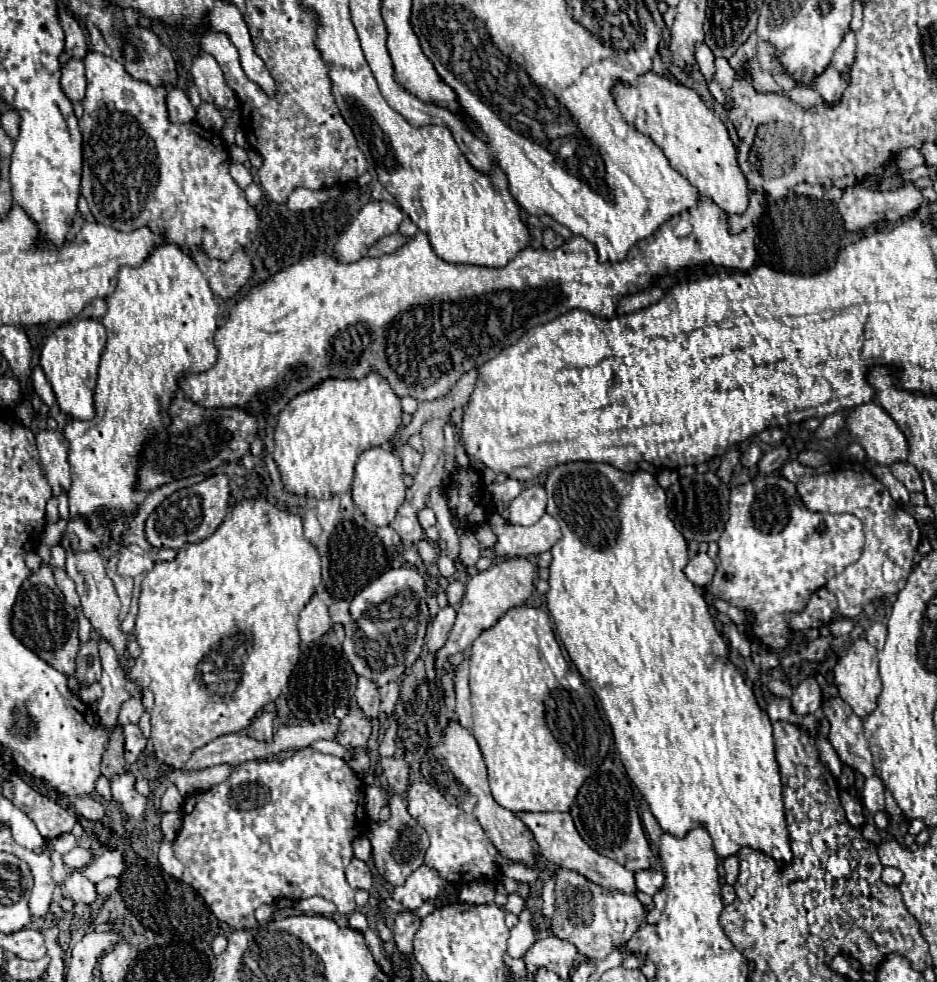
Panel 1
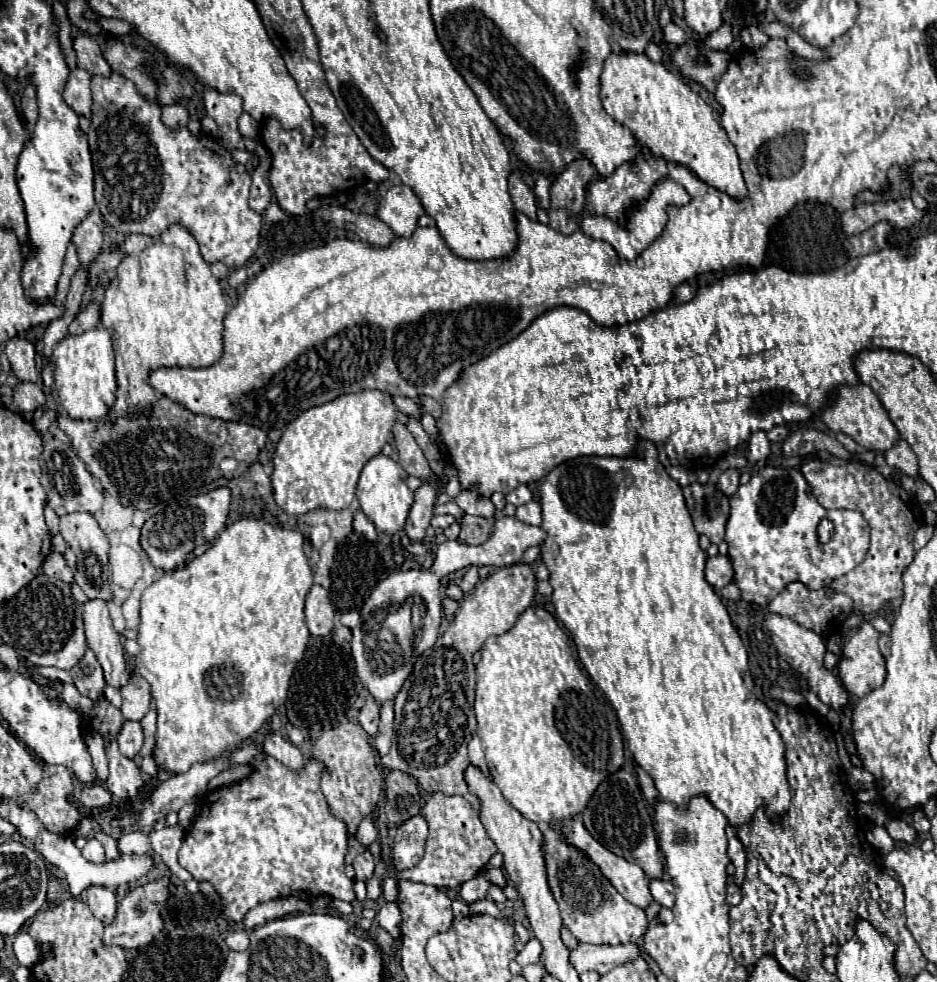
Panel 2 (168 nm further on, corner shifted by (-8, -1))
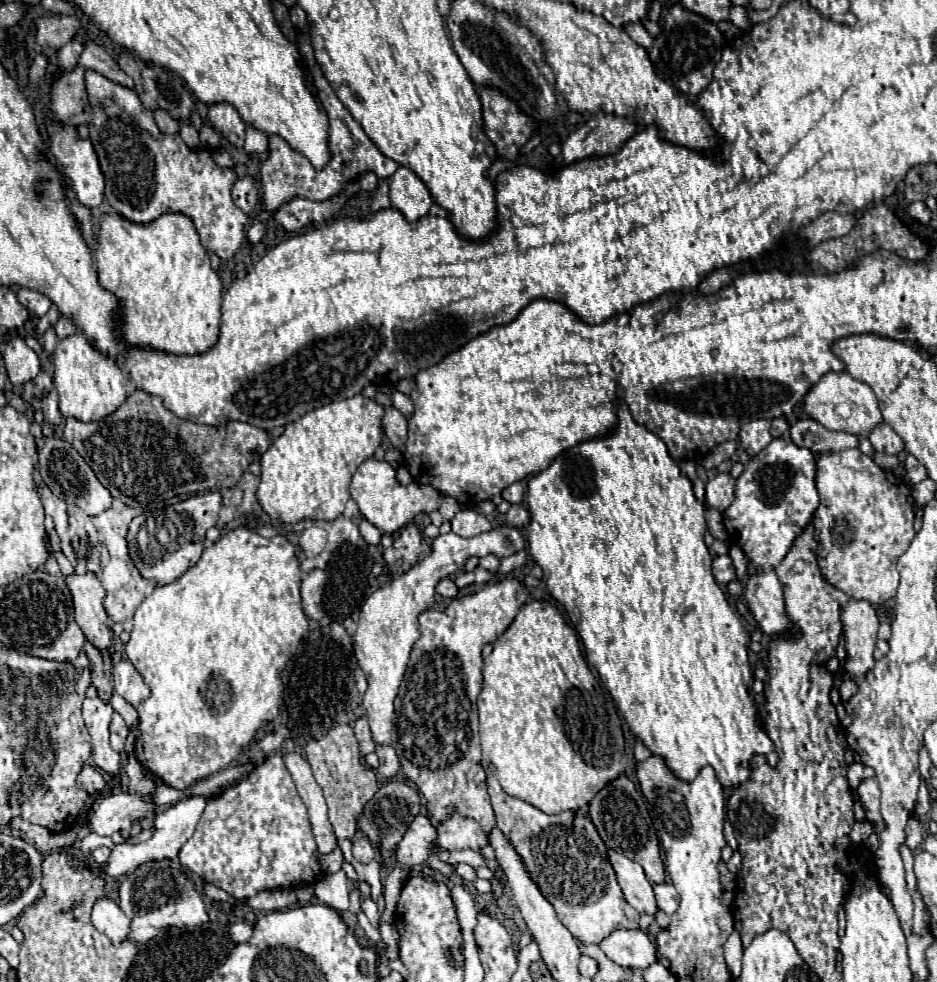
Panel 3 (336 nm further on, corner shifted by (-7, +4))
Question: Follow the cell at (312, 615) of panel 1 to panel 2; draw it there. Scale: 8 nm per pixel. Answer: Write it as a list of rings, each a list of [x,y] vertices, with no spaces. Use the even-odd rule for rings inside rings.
[[[312,585],[310,593],[306,595],[306,625],[312,635],[328,635],[334,627],[334,607],[329,592],[320,587]]]

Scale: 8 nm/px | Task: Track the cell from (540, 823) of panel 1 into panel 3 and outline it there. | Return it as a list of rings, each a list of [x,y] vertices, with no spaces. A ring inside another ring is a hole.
[[[609,850],[609,862],[617,874],[617,882],[625,894],[625,900],[641,914],[655,914],[657,904],[653,896],[653,886],[647,880],[643,866],[625,858],[623,854],[617,854],[615,850]]]

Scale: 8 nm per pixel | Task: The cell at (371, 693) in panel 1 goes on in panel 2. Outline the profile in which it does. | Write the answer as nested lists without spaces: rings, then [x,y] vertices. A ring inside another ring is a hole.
[[[366,695],[366,703],[364,707],[360,709],[360,715],[358,715],[358,723],[362,725],[362,729],[368,733],[368,739],[372,741],[378,733],[378,719],[380,719],[380,709],[378,705],[370,699],[370,695]]]

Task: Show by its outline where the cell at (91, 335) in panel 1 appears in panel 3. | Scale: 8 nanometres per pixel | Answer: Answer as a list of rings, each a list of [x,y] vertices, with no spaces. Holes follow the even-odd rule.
[[[83,332],[57,342],[53,352],[53,366],[53,382],[59,392],[59,410],[65,418],[73,416],[81,422],[101,420],[113,414],[113,410],[117,410],[127,398],[127,376],[123,368],[115,358],[109,358],[107,354],[97,350]]]

